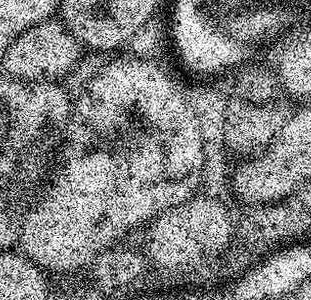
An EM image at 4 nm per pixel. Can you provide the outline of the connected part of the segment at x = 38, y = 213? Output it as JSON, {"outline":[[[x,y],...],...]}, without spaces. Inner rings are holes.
{"outline":[[[129,56],[118,58],[115,62],[107,61],[102,69],[96,72],[96,76],[92,76],[92,80],[88,80],[88,84],[77,91],[72,102],[66,132],[60,143],[62,166],[53,167],[54,175],[52,175],[52,170],[49,175],[50,183],[48,183],[49,178],[45,183],[46,191],[44,191],[44,186],[41,193],[37,195],[36,201],[26,211],[22,231],[18,237],[21,253],[25,254],[35,266],[39,266],[43,272],[55,270],[53,272],[55,275],[66,276],[74,272],[70,270],[85,271],[90,263],[96,260],[96,256],[100,256],[100,252],[104,252],[109,246],[119,245],[129,229],[137,226],[145,227],[153,222],[156,215],[164,213],[168,208],[176,208],[176,204],[187,202],[189,198],[193,198],[199,193],[202,185],[202,165],[204,164],[204,144],[200,136],[200,124],[196,120],[196,112],[192,112],[184,90],[181,90],[158,65],[159,63],[154,60]]]}

